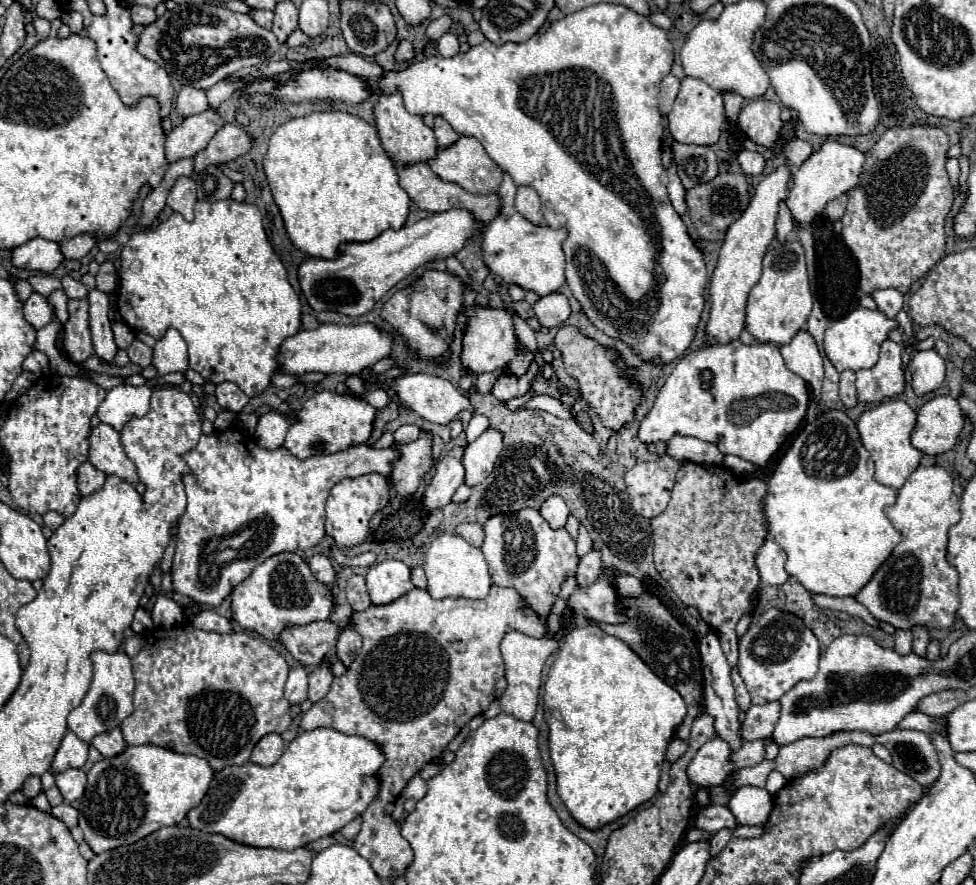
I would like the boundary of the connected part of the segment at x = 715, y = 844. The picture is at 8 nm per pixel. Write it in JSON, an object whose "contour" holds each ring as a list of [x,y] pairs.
{"contour":[[[720,829],[720,831],[716,831],[716,833],[712,835],[712,839],[710,839],[712,855],[720,853],[720,849],[724,849],[724,845],[728,843],[728,839],[730,839],[730,829]]]}

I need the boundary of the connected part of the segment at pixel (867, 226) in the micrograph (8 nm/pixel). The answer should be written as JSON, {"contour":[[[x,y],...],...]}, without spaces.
{"contour":[[[940,127],[888,129],[866,153],[860,183],[848,191],[848,205],[842,217],[842,239],[858,259],[860,289],[872,295],[876,289],[898,289],[902,293],[920,281],[946,251],[946,215],[952,209],[954,191],[946,173],[946,151],[950,143]]]}

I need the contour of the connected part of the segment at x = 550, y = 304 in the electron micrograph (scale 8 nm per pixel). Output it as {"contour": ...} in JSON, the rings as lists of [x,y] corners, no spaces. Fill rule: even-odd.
{"contour":[[[550,293],[534,303],[534,315],[542,327],[560,327],[570,315],[570,303],[562,293]]]}

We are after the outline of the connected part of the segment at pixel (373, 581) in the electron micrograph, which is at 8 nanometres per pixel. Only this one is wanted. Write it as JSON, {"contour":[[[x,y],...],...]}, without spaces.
{"contour":[[[394,559],[372,565],[366,575],[366,587],[374,605],[392,603],[414,589],[410,583],[410,567]]]}

